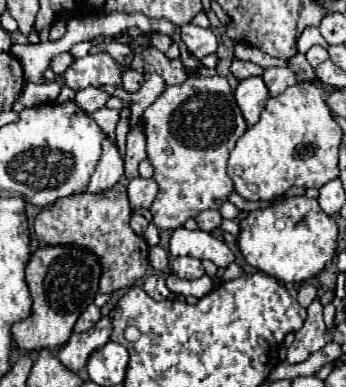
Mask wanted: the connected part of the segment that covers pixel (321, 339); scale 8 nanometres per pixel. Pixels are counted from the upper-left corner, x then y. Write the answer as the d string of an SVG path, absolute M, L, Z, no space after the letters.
M313 299L307 307L307 319L303 327L295 333L295 341L287 349L289 363L301 363L309 359L311 353L319 351L329 341L329 333L323 323L323 305L319 299Z

